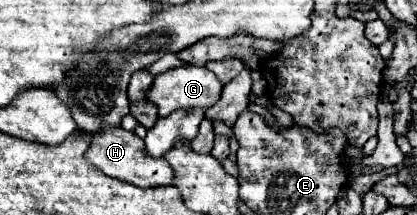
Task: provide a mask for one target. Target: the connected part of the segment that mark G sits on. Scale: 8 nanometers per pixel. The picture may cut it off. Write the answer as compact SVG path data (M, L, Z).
M180 66L180 68L172 68L172 70L154 78L148 100L158 106L160 116L168 116L174 110L202 110L202 112L208 112L220 100L222 88L224 88L224 84L208 68Z

